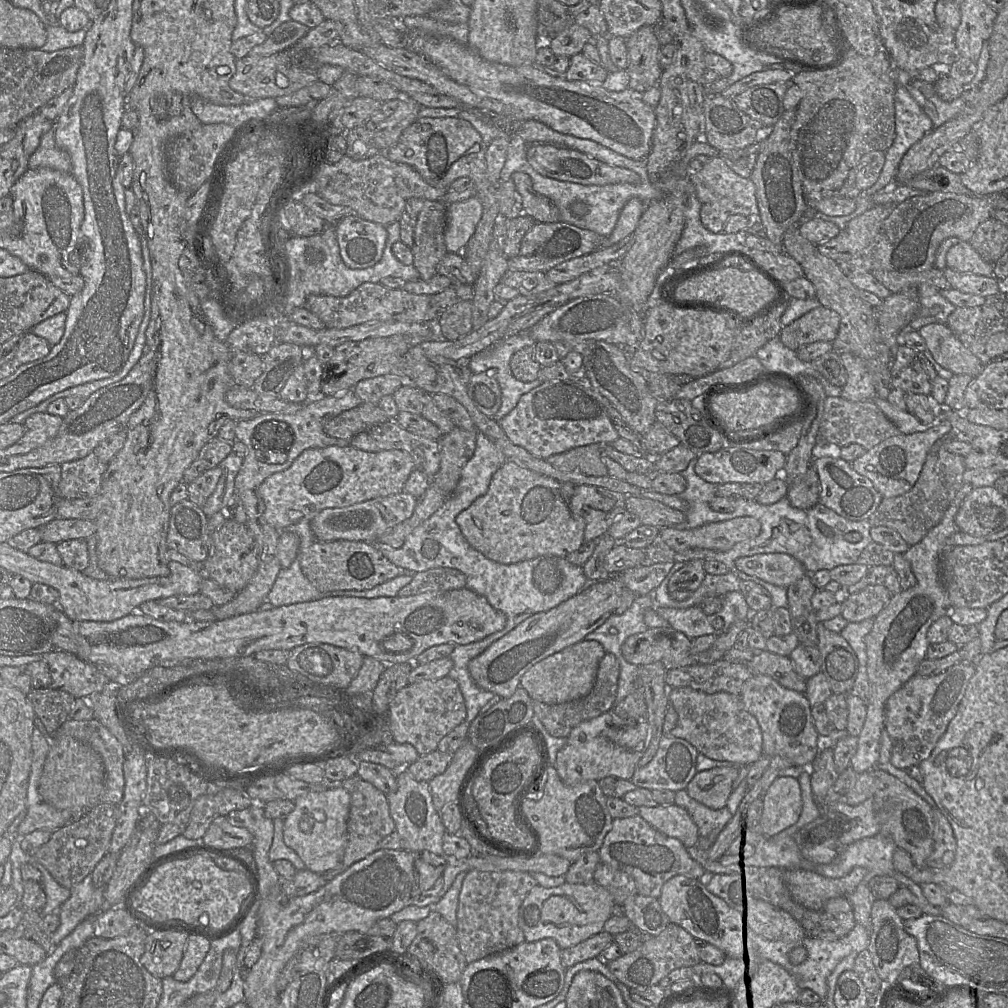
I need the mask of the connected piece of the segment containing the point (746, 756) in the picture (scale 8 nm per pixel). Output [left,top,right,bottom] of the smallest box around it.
[668,687,762,766]

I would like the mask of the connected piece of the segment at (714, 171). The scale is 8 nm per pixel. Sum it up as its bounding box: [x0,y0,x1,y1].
[689,154,759,222]

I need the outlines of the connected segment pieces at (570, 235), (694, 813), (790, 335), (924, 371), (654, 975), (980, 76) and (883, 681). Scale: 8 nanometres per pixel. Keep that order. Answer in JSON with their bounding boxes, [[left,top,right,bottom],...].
[[508,222,606,273],[675,789,731,837],[779,305,839,351],[891,344,937,395],[607,923,701,991],[905,41,990,129],[850,482,972,774]]

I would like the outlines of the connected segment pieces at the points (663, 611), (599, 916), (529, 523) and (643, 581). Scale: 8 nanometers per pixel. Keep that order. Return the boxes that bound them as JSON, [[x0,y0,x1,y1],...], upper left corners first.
[[657,606,722,640],[518,882,616,950],[456,460,586,564],[611,561,675,596]]

